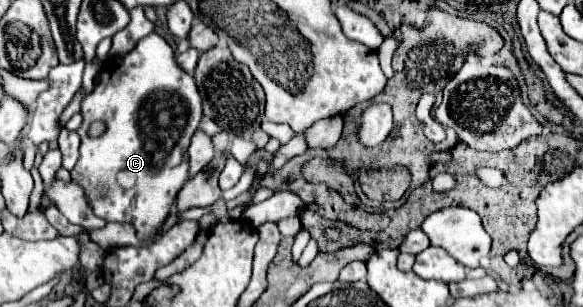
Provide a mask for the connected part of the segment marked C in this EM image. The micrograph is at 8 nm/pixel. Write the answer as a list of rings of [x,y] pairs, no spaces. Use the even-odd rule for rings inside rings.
[[[156,32],[144,36],[128,54],[104,62],[96,88],[82,102],[84,122],[78,130],[82,138],[80,160],[70,172],[72,180],[76,180],[84,188],[88,200],[92,200],[92,210],[96,210],[96,216],[104,218],[106,222],[130,222],[142,240],[160,230],[172,210],[176,194],[188,180],[186,150],[203,115],[203,100],[195,83],[194,76],[186,74],[176,64],[170,44]],[[94,120],[104,120],[106,124],[104,134],[96,138],[88,136],[88,128]]]

